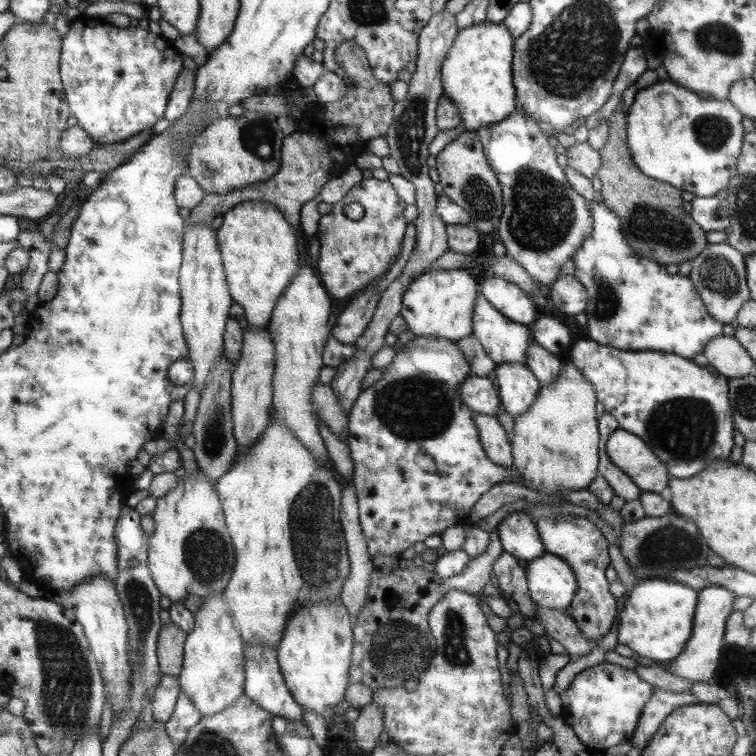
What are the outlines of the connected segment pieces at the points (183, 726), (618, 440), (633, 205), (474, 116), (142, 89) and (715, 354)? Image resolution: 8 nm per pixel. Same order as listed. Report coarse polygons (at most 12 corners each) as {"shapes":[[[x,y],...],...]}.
{"shapes":[[[179,692],[165,733],[176,748],[200,719],[199,711]],[[617,428],[609,460],[641,492],[669,484],[666,464],[638,435]],[[619,104],[598,150],[602,203],[659,265],[709,244],[679,189],[635,166]],[[483,20],[456,33],[442,94],[465,131],[513,106],[514,38]],[[79,14],[58,68],[95,147],[163,116],[181,58]],[[729,336],[711,338],[708,364],[727,378],[748,375],[754,365]]]}

